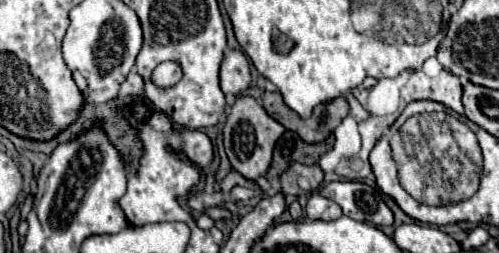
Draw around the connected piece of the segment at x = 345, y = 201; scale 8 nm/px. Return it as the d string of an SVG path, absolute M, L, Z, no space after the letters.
M333 181L333 183L327 183L319 193L323 197L335 201L343 209L343 215L347 215L355 221L367 221L367 223L377 225L377 227L379 225L393 225L393 213L387 207L387 203L383 201L381 191L375 187L369 187L369 185L359 183L359 181Z

